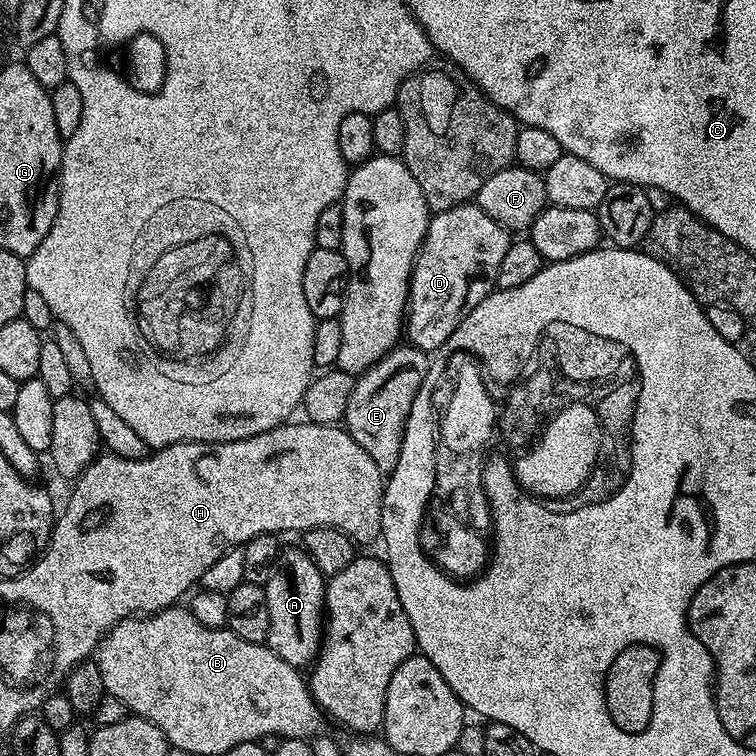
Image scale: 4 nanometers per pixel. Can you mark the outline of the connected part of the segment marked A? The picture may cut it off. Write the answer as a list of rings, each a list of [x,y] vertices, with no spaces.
[[[285,547],[280,554],[280,563],[277,564],[274,574],[263,585],[266,594],[266,606],[270,606],[270,634],[267,638],[267,645],[286,662],[290,662],[293,668],[303,669],[315,661],[316,653],[320,650],[322,639],[322,621],[325,619],[324,611],[324,590],[326,577],[314,566],[311,558],[304,553],[303,547]]]

